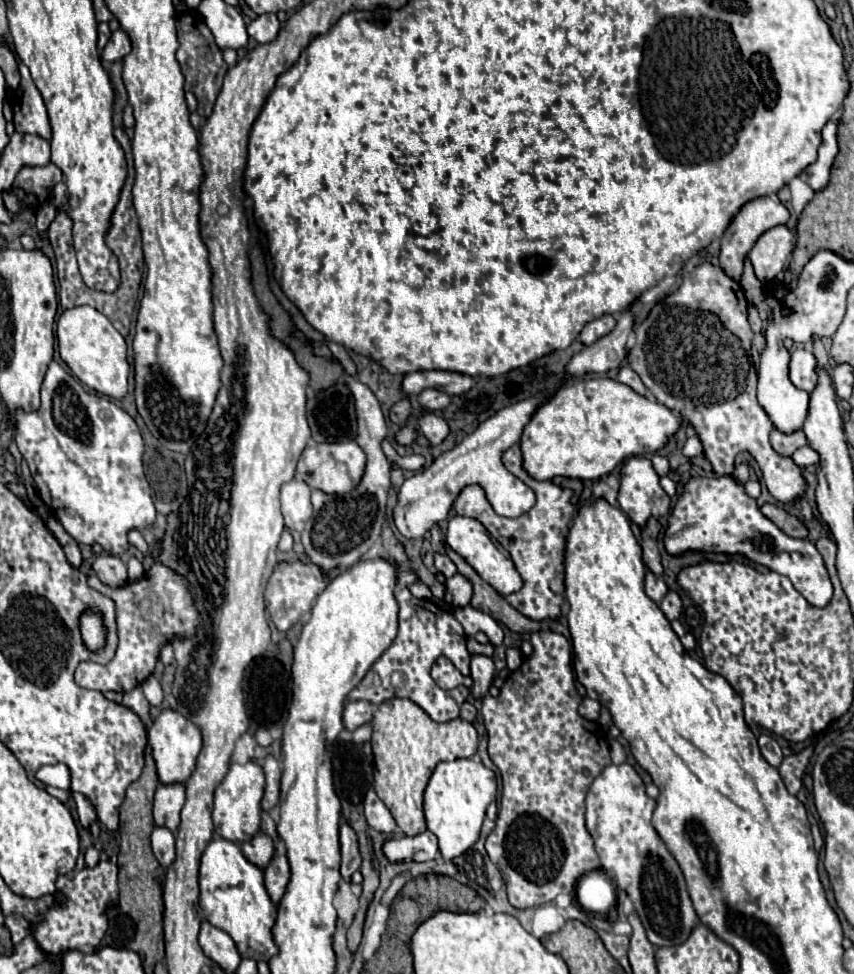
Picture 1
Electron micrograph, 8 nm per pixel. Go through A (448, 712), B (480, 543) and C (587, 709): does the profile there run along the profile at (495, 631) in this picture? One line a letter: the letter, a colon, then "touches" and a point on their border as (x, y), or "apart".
A: touches (458, 621)
B: apart
C: apart

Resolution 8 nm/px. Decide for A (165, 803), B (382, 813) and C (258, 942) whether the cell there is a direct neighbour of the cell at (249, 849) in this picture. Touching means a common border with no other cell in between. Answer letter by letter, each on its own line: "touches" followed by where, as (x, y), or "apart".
A: apart
B: apart
C: touches (248, 859)

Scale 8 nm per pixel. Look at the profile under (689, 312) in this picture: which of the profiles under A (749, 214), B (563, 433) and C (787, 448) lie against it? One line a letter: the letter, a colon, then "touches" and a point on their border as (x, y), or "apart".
A: touches (728, 274)
B: touches (666, 406)
C: touches (774, 449)

